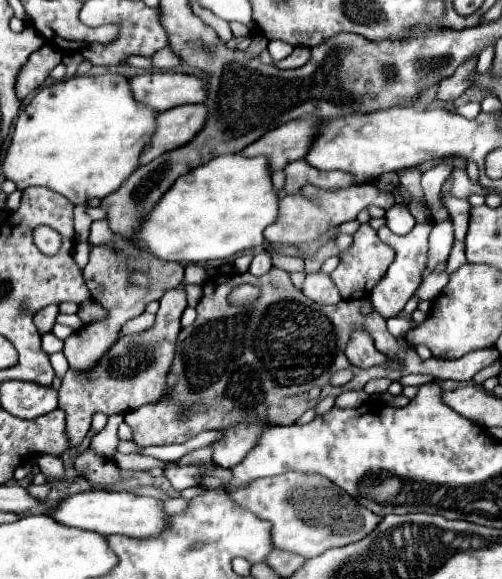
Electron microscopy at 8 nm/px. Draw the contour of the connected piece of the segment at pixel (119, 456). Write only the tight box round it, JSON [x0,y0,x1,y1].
[113,453,169,469]

